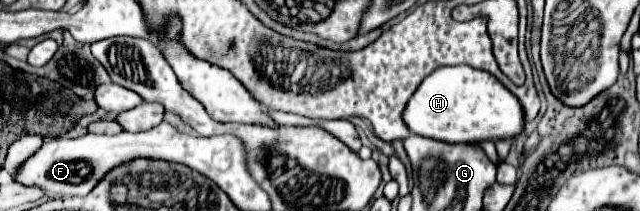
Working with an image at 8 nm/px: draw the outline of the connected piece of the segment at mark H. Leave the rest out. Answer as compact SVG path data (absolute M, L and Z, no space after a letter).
M442 66L426 76L410 98L404 118L414 134L450 144L512 140L526 124L520 100L490 72L472 66Z

